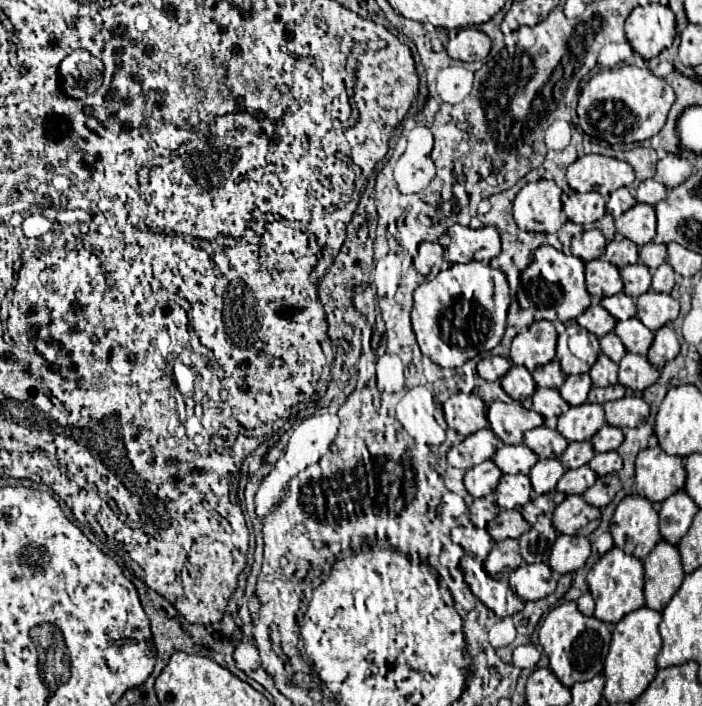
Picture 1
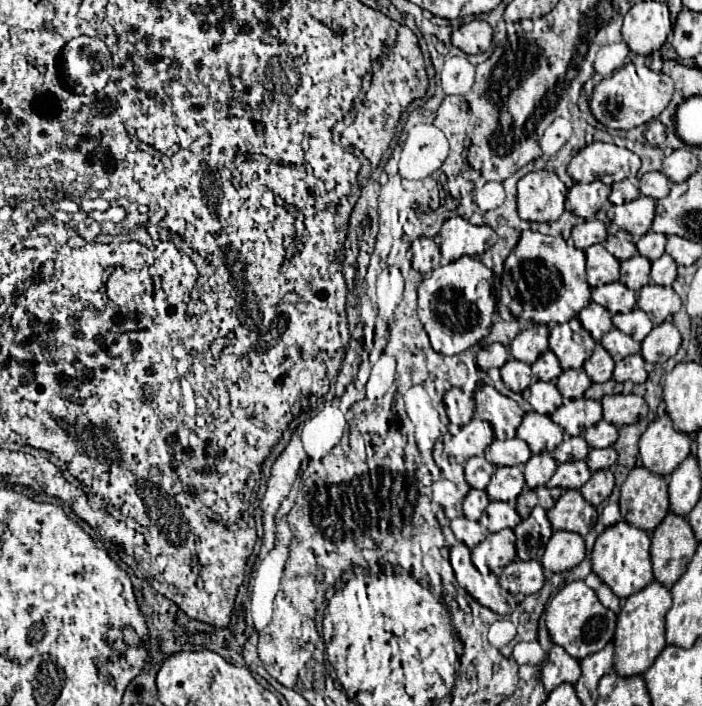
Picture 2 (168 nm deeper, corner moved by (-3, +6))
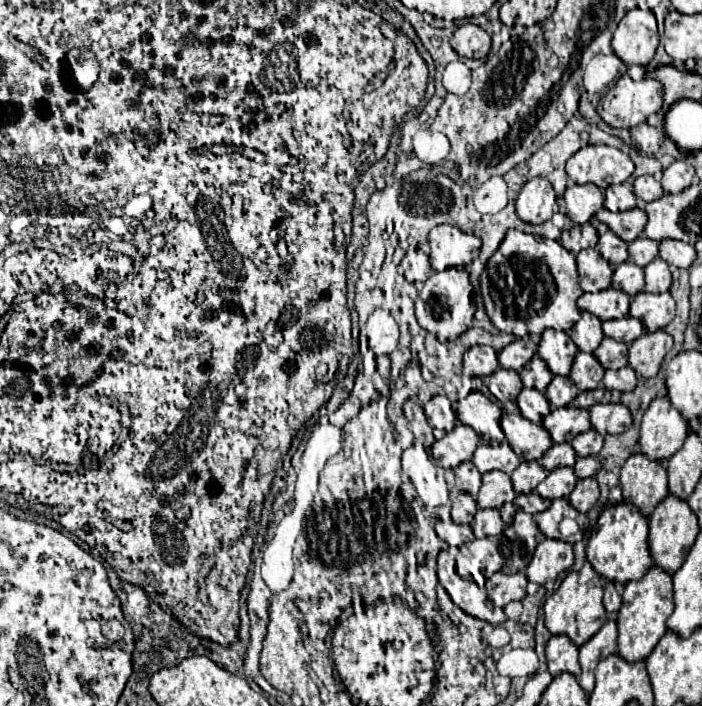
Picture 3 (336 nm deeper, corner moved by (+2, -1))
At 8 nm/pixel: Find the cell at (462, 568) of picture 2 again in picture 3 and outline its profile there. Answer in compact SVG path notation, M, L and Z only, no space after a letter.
M441 551L437 557L437 575L439 575L439 583L445 587L453 603L461 607L467 615L487 621L491 625L501 625L503 621L507 621L507 615L503 613L503 609L497 609L487 599L484 588L486 579L483 579L483 588L481 588L480 582L478 585L459 577L455 571L455 559L447 551Z

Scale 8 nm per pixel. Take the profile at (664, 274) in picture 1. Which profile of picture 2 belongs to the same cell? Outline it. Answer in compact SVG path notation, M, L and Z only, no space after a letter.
M664 254L662 258L652 262L652 276L650 282L652 284L660 284L660 286L670 286L676 278L676 262Z

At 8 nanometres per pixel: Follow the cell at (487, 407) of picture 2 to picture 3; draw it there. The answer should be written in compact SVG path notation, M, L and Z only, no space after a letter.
M469 393L457 403L457 419L475 429L479 439L489 445L499 445L505 439L501 429L501 409L483 393Z

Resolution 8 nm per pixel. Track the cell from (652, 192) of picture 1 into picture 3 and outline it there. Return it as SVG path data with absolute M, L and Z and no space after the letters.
M637 177L635 183L633 183L633 191L635 191L635 197L649 203L649 201L655 201L663 195L663 187L661 183L655 179L655 177Z

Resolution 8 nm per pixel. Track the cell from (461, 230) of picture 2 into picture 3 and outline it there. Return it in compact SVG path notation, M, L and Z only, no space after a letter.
M437 225L429 231L429 245L433 271L443 271L449 267L469 265L481 249L481 239L463 233L453 225Z

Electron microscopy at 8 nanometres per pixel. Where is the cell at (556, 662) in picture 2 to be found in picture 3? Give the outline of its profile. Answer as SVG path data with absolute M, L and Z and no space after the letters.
M553 635L545 647L547 653L547 665L551 675L559 675L563 671L573 673L575 677L581 675L581 667L579 667L579 647L573 645L573 641L569 641L569 637L565 635Z

